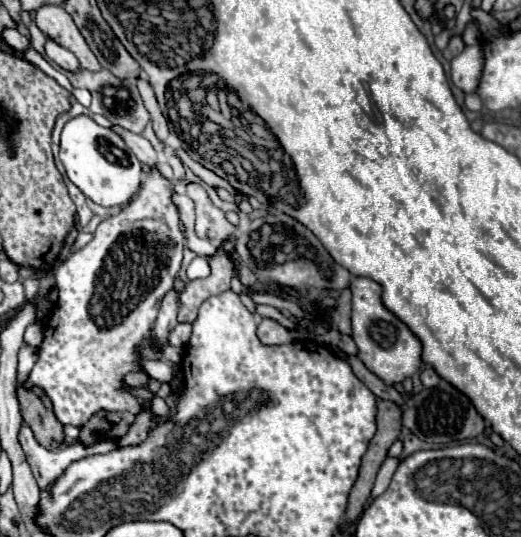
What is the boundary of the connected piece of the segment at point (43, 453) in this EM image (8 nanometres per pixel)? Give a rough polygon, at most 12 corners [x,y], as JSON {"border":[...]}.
{"border":[[30,427],[20,429],[40,489],[50,487],[70,463],[88,455],[110,453],[114,441],[70,443],[48,451]]}

